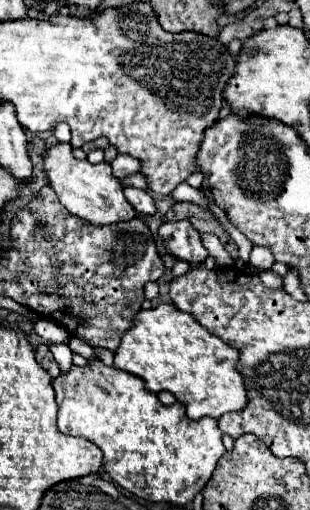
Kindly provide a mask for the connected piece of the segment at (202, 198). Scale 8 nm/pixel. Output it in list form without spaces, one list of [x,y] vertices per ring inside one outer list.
[[[181,182],[181,184],[171,192],[171,196],[173,196],[175,200],[179,200],[179,202],[181,202],[181,200],[189,200],[189,202],[201,206],[201,208],[211,210],[211,208],[209,208],[209,200],[207,200],[207,196],[205,196],[201,190],[191,188],[187,182]]]

